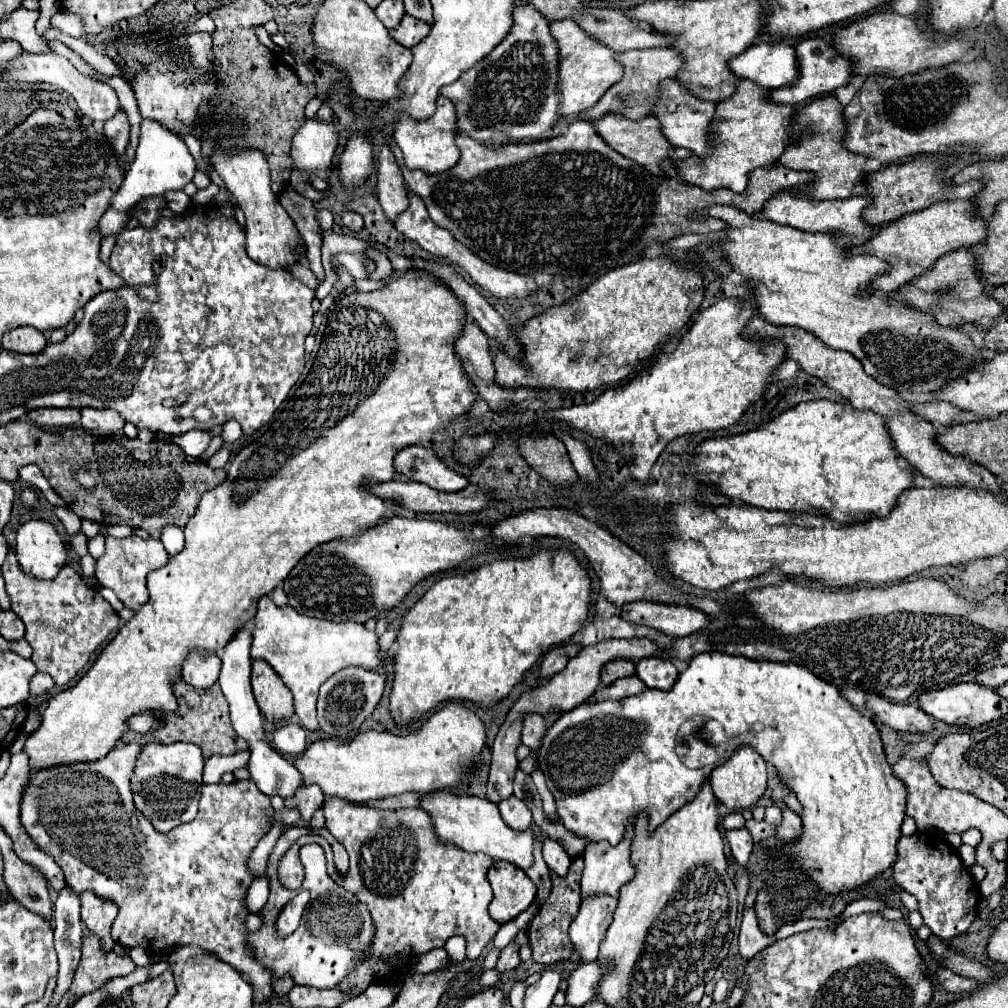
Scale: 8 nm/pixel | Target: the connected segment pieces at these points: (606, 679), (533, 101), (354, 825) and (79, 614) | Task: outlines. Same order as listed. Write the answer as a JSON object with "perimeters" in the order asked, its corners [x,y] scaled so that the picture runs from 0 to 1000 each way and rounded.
{"perimeters":[[[[611,653],[611,655],[605,655],[597,661],[597,667],[595,667],[595,673],[597,673],[597,679],[603,681],[607,679],[611,673],[619,673],[619,671],[627,671],[629,669],[629,663],[631,659],[627,655],[619,655],[619,653]]],[[[516,4],[516,6],[510,8],[510,22],[512,22],[512,26],[508,26],[508,34],[504,34],[504,38],[500,38],[482,58],[478,58],[476,62],[472,62],[472,65],[468,65],[464,71],[460,71],[452,81],[448,81],[448,83],[437,87],[437,93],[442,95],[442,97],[450,103],[450,107],[452,107],[454,133],[466,135],[466,137],[470,137],[470,139],[474,139],[474,141],[480,141],[480,143],[494,143],[494,145],[496,145],[496,143],[510,141],[510,137],[512,137],[512,139],[518,139],[518,137],[534,137],[534,135],[546,131],[546,129],[552,125],[554,117],[556,117],[556,115],[554,115],[556,95],[558,95],[558,93],[556,93],[556,73],[554,73],[554,69],[556,69],[556,60],[554,60],[554,42],[550,40],[550,36],[548,36],[548,32],[546,32],[546,20],[544,20],[542,16],[538,16],[528,4]]],[[[325,792],[319,804],[323,806],[323,821],[347,847],[347,863],[337,867],[331,858],[327,837],[318,829],[304,828],[299,829],[280,851],[276,871],[284,881],[298,881],[302,861],[297,843],[305,836],[314,836],[321,843],[325,867],[365,899],[373,919],[367,948],[335,976],[335,982],[349,980],[351,984],[359,984],[373,972],[373,968],[391,974],[395,972],[391,944],[409,950],[440,938],[450,927],[462,931],[466,952],[472,952],[480,944],[482,937],[496,921],[496,917],[484,907],[484,897],[488,893],[488,881],[482,871],[488,857],[486,849],[456,843],[446,835],[437,835],[431,827],[427,808],[419,802],[375,804],[337,792]]],[[[8,544],[2,569],[6,587],[12,595],[12,607],[16,607],[26,621],[24,633],[34,645],[32,657],[38,667],[50,669],[58,681],[65,681],[83,665],[83,661],[87,661],[97,641],[119,621],[117,609],[95,583],[83,581],[77,567],[69,562],[63,562],[52,575],[40,575],[22,567],[14,544]]]]}

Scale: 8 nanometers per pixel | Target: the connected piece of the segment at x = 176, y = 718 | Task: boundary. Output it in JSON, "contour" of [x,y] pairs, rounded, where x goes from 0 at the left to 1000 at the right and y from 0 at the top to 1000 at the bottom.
{"contour":[[[175,673],[171,679],[171,687],[177,694],[177,704],[175,706],[155,706],[157,710],[157,722],[149,724],[149,732],[161,738],[171,738],[171,736],[188,736],[198,740],[202,752],[208,752],[210,748],[234,748],[238,744],[246,744],[246,736],[238,732],[228,718],[228,706],[226,706],[226,696],[218,685],[216,679],[204,683],[204,685],[194,685],[188,679],[183,679],[181,673]]]}

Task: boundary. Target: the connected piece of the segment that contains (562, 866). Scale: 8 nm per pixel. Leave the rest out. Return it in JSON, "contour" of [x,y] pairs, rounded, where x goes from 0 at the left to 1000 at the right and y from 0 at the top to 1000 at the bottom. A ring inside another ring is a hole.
{"contour":[[[542,831],[542,833],[540,833],[538,847],[540,847],[540,855],[544,857],[546,865],[550,865],[550,867],[554,867],[554,869],[560,869],[560,867],[563,865],[565,849],[560,845],[560,841],[558,841],[552,833]]]}

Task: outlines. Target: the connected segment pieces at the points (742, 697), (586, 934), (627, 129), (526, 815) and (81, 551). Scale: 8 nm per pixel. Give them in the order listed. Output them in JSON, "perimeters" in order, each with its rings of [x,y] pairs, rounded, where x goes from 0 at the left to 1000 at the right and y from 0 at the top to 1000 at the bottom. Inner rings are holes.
{"perimeters":[[[[716,647],[688,651],[683,663],[673,671],[671,679],[661,687],[641,683],[619,694],[575,698],[569,704],[560,706],[544,722],[534,746],[534,760],[550,788],[554,810],[562,823],[587,835],[603,833],[611,839],[619,829],[623,810],[643,804],[643,808],[647,808],[647,819],[653,819],[663,808],[671,806],[679,796],[685,796],[706,762],[687,764],[679,760],[669,738],[673,722],[690,710],[714,716],[722,728],[722,740],[726,740],[726,744],[736,738],[746,740],[760,756],[768,758],[778,776],[782,776],[782,782],[798,800],[794,810],[798,825],[790,837],[780,839],[780,849],[790,847],[790,859],[796,861],[817,885],[831,887],[839,881],[849,881],[889,855],[889,835],[895,829],[893,819],[899,810],[899,784],[885,768],[867,716],[847,704],[827,679],[810,673],[798,661],[742,655],[738,651],[722,651]]],[[[587,887],[577,891],[575,903],[565,917],[565,933],[579,946],[579,954],[593,950],[593,937],[605,919],[613,891],[605,887]]],[[[601,113],[599,117],[595,117],[595,121],[589,123],[591,125],[591,131],[611,149],[615,151],[617,155],[633,161],[635,165],[639,165],[643,171],[647,173],[653,173],[653,175],[661,175],[659,169],[657,169],[657,159],[681,159],[687,155],[687,149],[681,149],[681,147],[673,147],[673,145],[667,145],[661,137],[659,137],[659,131],[655,127],[655,121],[647,115],[647,117],[639,117],[639,121],[623,121],[621,117],[611,117],[609,113]]],[[[506,790],[502,794],[498,794],[494,798],[494,804],[500,812],[500,815],[506,819],[506,821],[512,821],[512,823],[524,823],[526,817],[528,817],[528,808],[526,804],[522,802],[522,798],[512,792],[512,790]]],[[[81,528],[73,530],[73,532],[69,534],[69,540],[71,540],[71,544],[75,546],[77,552],[83,552],[83,550],[87,548],[87,534],[85,534]]]]}

